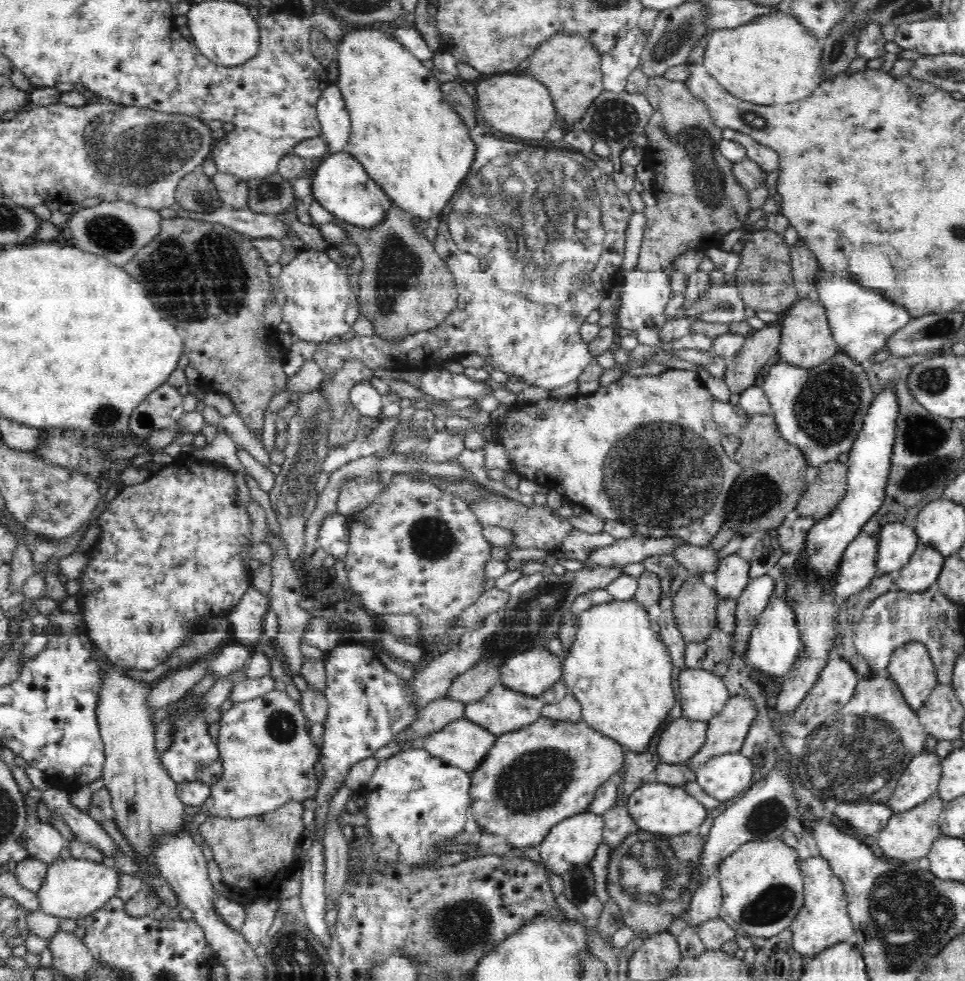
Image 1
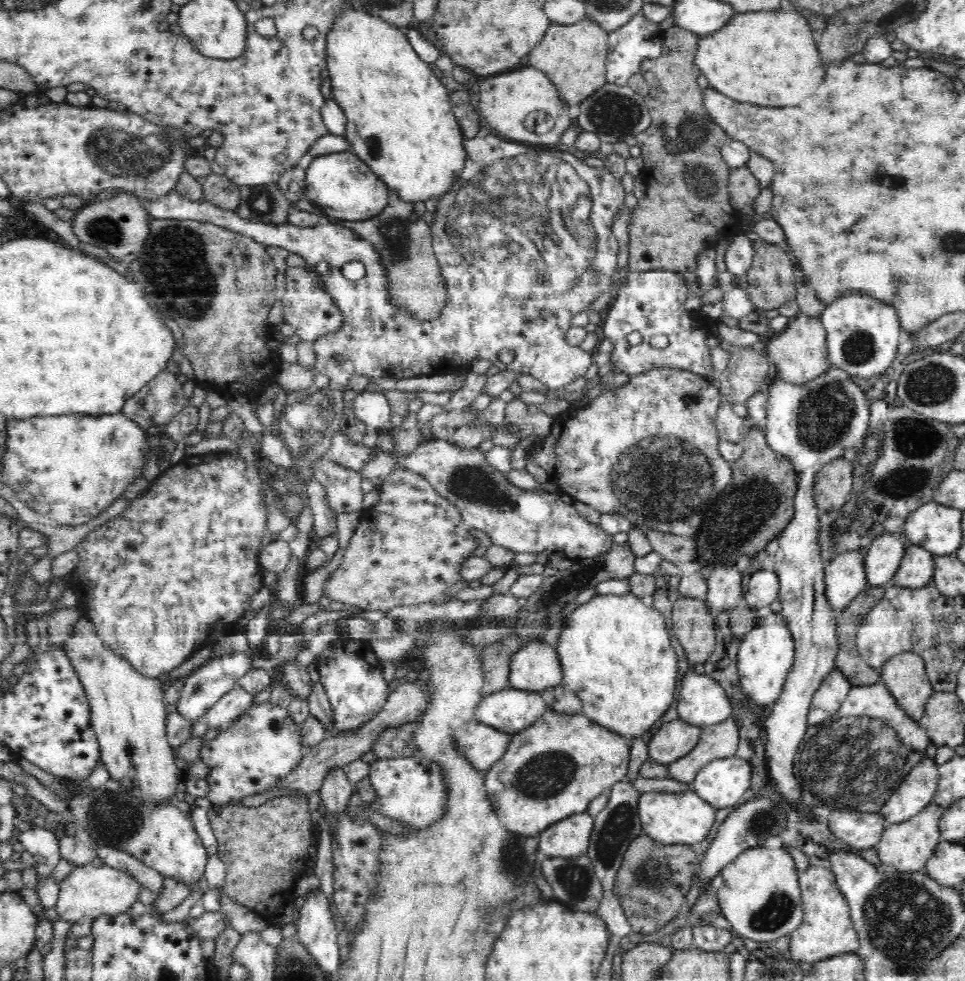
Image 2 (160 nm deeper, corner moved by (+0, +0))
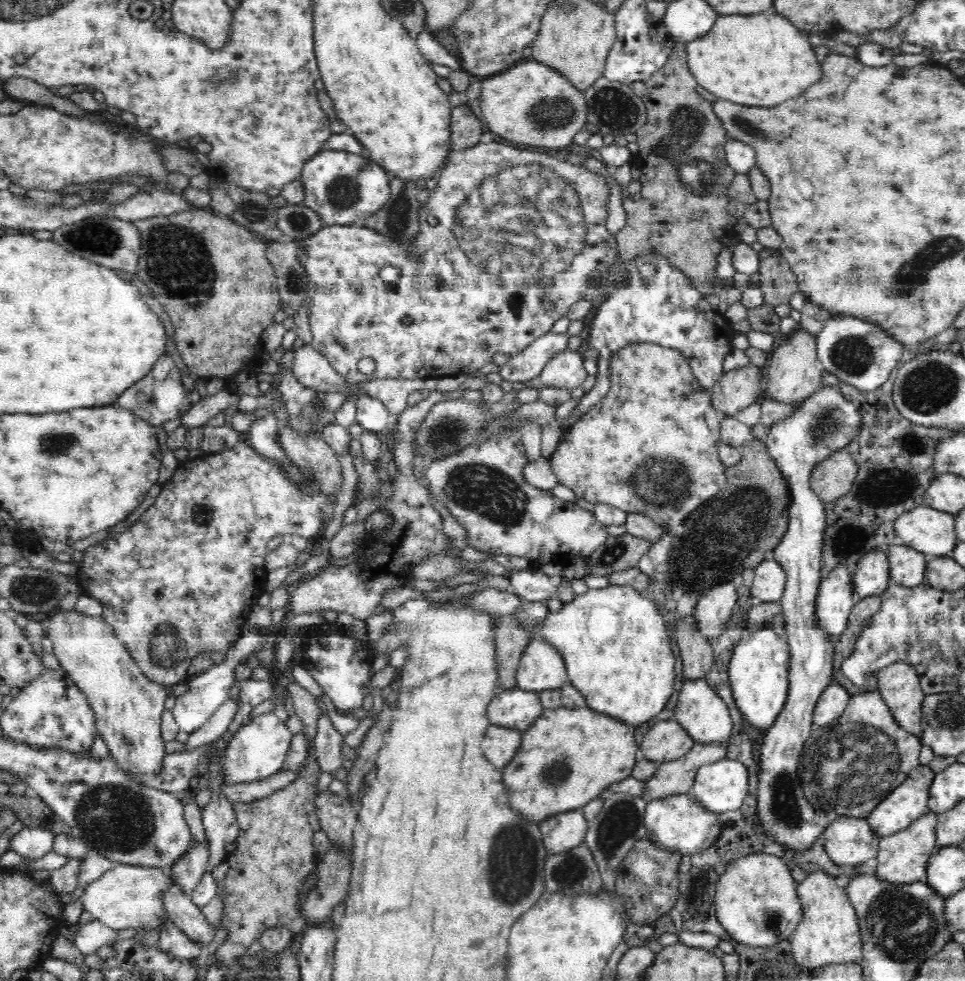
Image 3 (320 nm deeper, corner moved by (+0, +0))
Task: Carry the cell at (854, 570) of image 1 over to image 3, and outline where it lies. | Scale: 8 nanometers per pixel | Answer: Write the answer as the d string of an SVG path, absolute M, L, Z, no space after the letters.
M844 564L836 566L823 578L816 601L816 613L820 627L835 642L848 624L848 616L857 604L851 581L852 569Z

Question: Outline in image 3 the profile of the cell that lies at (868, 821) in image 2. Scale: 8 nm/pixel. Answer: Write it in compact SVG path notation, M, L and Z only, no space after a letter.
M832 817L822 835L828 856L838 866L858 866L877 855L879 837L864 819Z

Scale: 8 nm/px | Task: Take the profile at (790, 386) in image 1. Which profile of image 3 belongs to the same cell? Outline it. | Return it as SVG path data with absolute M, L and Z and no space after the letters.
M823 387L817 389L812 396L805 400L792 403L791 411L778 419L776 424L769 426L768 436L765 437L767 451L772 460L779 466L782 475L786 477L788 488L790 488L790 499L788 514L789 523L787 531L780 542L773 548L773 559L780 563L785 572L785 588L780 598L780 608L784 616L786 639L789 644L791 657L789 665L789 690L788 699L784 708L781 709L773 726L765 732L762 750L760 750L760 774L757 786L757 820L762 826L764 834L772 842L783 844L794 850L808 850L814 840L822 835L824 829L830 824L832 815L819 811L812 807L800 785L799 764L800 752L804 743L811 736L813 725L814 708L822 695L822 692L834 681L834 659L835 645L830 644L830 635L820 627L820 620L816 613L816 601L822 577L823 538L827 527L825 515L825 503L811 489L809 483L812 471L826 458L832 456L836 451L844 449L860 432L860 412L852 406L847 397L842 395L836 387Z

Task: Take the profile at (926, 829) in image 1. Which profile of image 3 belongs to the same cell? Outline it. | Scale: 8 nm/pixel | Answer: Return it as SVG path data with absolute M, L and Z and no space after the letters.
M926 812L908 825L908 828L890 836L879 838L876 860L878 860L875 878L884 881L894 881L896 884L912 884L913 881L924 881L927 877L927 864L930 855L938 847L936 812Z

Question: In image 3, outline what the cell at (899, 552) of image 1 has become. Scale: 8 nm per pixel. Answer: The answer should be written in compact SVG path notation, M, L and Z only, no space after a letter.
M874 550L860 558L851 581L857 601L866 596L881 596L891 582L886 550Z

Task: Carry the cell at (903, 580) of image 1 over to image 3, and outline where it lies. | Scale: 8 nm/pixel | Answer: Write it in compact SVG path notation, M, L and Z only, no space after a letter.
M891 544L886 548L890 580L903 587L922 584L927 576L928 556L903 544Z

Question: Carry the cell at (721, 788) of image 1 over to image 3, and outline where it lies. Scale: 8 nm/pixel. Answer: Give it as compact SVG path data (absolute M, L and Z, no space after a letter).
M728 758L704 764L697 770L690 794L699 804L720 815L728 811L738 811L749 796L748 770L739 760Z

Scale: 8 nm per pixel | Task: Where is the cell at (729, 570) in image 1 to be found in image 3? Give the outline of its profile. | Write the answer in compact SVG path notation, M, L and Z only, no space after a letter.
M728 581L726 584L712 586L699 596L694 615L698 619L700 631L708 636L710 643L718 640L718 636L724 632L738 594L732 581Z

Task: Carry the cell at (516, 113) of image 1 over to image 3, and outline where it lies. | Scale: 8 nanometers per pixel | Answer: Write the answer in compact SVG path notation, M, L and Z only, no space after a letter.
M536 60L484 78L480 95L482 118L489 130L510 142L527 144L528 148L565 148L582 128L589 127L584 91L576 90L564 75Z

